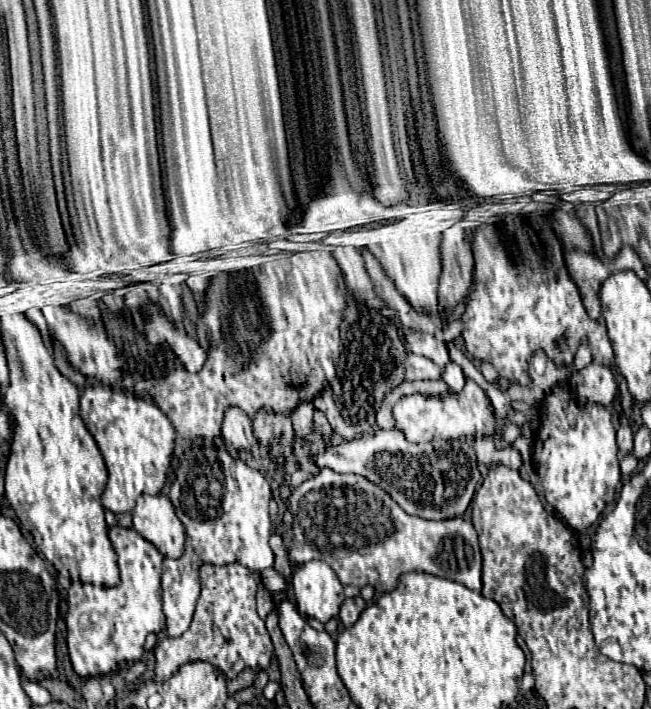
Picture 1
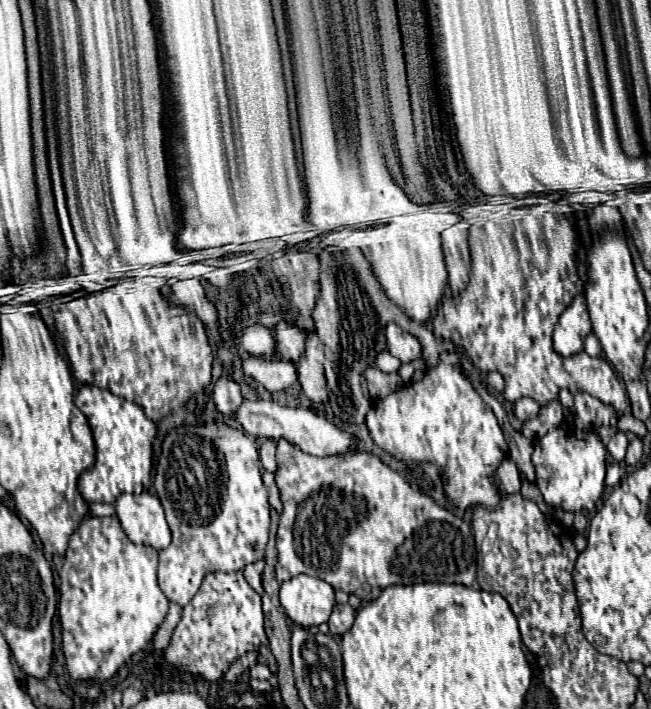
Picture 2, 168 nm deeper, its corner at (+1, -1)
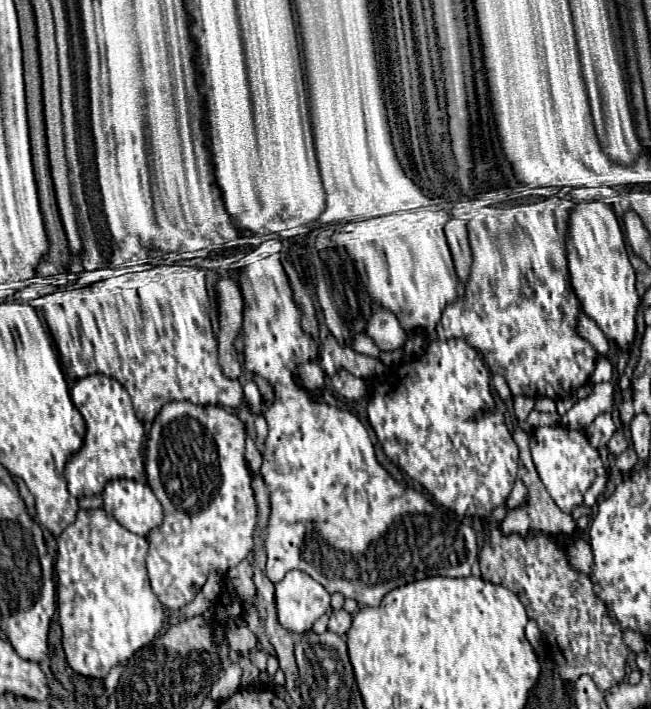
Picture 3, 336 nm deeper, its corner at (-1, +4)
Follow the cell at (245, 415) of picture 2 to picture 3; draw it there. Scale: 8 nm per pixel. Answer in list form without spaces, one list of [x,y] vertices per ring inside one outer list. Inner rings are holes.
[[[161,265],[83,289],[49,293],[29,305],[37,309],[55,335],[65,373],[69,377],[73,373],[77,379],[95,373],[117,379],[131,395],[135,413],[147,427],[169,401],[245,405],[243,387],[239,381],[225,379],[217,363],[217,337],[211,327],[203,269]],[[63,329],[67,335],[61,335]]]

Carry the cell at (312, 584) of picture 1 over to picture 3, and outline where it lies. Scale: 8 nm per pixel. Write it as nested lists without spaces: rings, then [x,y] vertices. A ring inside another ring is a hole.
[[[289,571],[283,581],[275,585],[275,601],[279,623],[295,633],[305,633],[327,611],[331,593],[311,575],[303,571]]]

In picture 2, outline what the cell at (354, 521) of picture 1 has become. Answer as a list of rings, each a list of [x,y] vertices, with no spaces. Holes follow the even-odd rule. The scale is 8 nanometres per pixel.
[[[281,438],[277,442],[277,472],[275,472],[275,484],[279,488],[281,494],[281,502],[283,502],[283,512],[279,514],[279,530],[277,530],[277,580],[285,582],[297,574],[309,574],[313,578],[321,578],[327,584],[331,584],[335,590],[343,590],[347,594],[355,594],[359,596],[363,602],[371,602],[375,600],[387,586],[397,586],[397,584],[421,584],[421,582],[453,582],[453,584],[465,584],[471,586],[475,582],[475,572],[477,572],[477,564],[475,564],[475,540],[473,540],[473,532],[471,526],[457,518],[455,514],[451,514],[449,510],[437,506],[427,494],[415,490],[403,474],[391,470],[385,462],[381,462],[375,454],[365,452],[365,450],[349,450],[343,454],[335,454],[335,456],[311,456],[301,452],[299,448],[295,448],[291,442],[287,442],[285,438]]]

